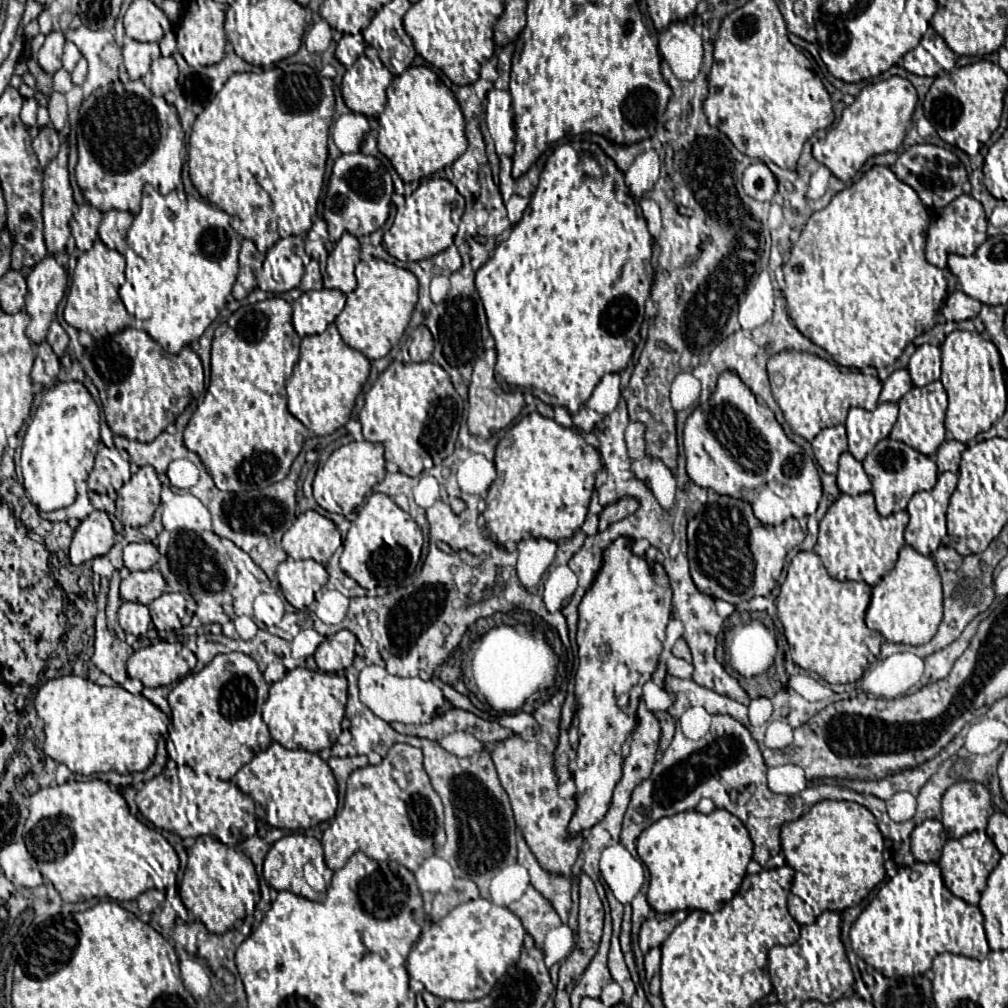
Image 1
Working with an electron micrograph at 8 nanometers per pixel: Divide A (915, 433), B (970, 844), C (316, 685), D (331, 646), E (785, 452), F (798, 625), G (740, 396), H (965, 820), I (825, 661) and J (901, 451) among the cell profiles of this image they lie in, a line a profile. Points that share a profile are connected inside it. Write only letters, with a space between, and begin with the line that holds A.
A
B
C
D
E G
F I
H
J

